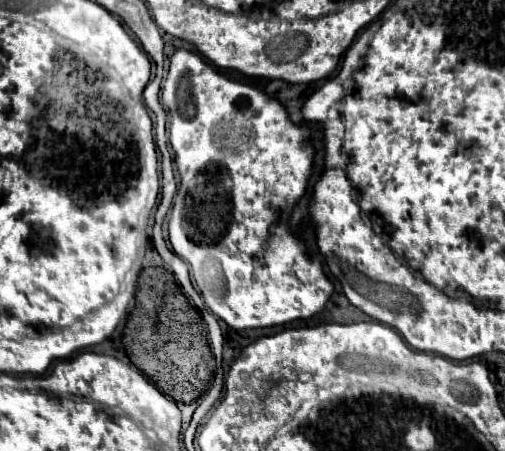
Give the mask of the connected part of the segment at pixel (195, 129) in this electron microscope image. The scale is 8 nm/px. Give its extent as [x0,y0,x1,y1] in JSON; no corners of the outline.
[160,48,332,330]

